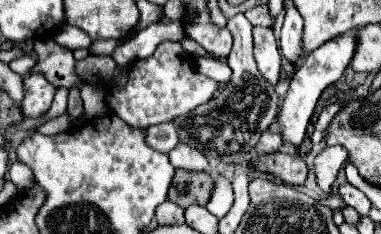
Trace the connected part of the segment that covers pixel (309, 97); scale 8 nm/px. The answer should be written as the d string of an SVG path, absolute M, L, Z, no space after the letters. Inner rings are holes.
M356 32L340 34L340 36L324 42L320 48L316 48L316 52L308 54L304 64L300 64L300 68L296 68L296 72L294 72L294 76L290 80L288 96L284 98L284 104L280 108L280 124L282 124L284 140L288 140L294 146L300 146L300 142L302 142L302 138L306 134L306 126L308 126L308 122L312 118L312 112L316 108L316 102L318 102L322 90L342 78L344 70L352 62L352 56L356 54L356 48L358 48Z

